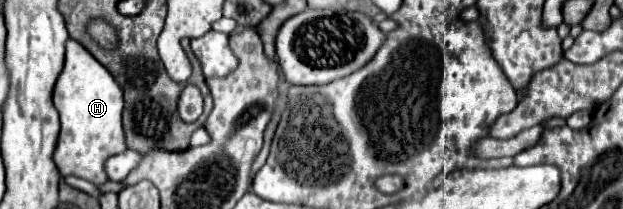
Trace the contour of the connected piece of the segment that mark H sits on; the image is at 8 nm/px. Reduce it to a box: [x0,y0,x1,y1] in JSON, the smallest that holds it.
[54,39,126,185]

